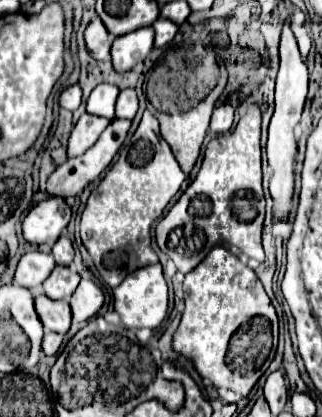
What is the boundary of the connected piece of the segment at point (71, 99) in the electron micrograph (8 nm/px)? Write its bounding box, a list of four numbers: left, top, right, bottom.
[58,84,82,110]

